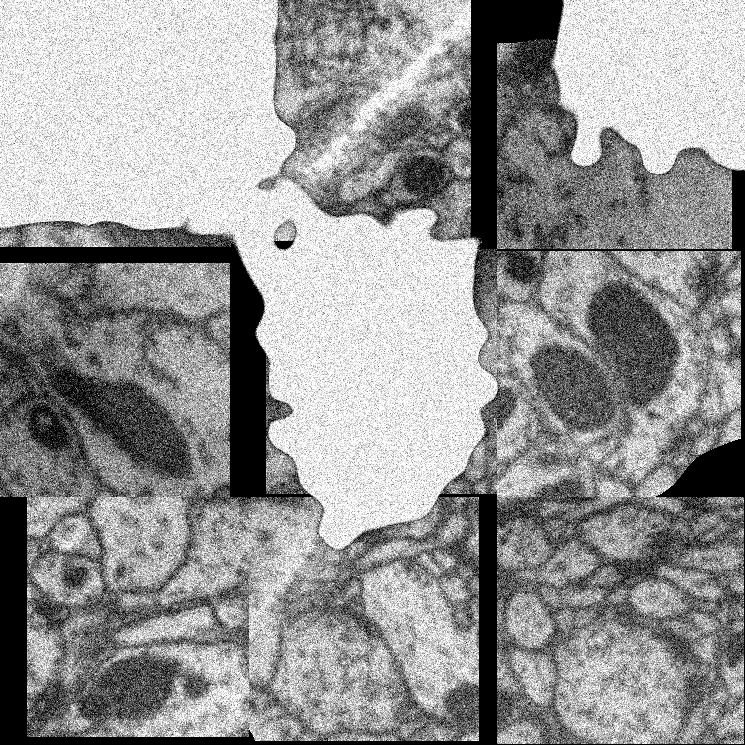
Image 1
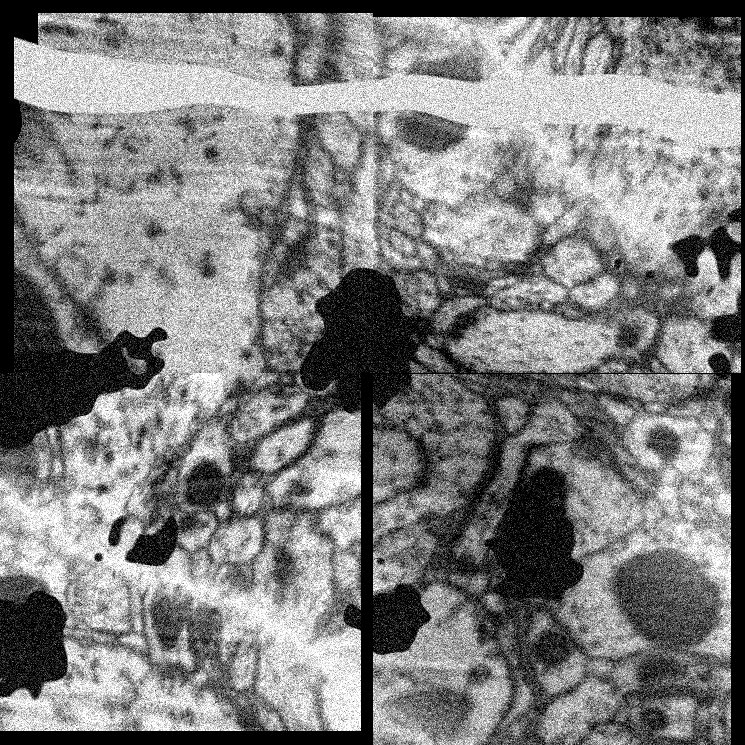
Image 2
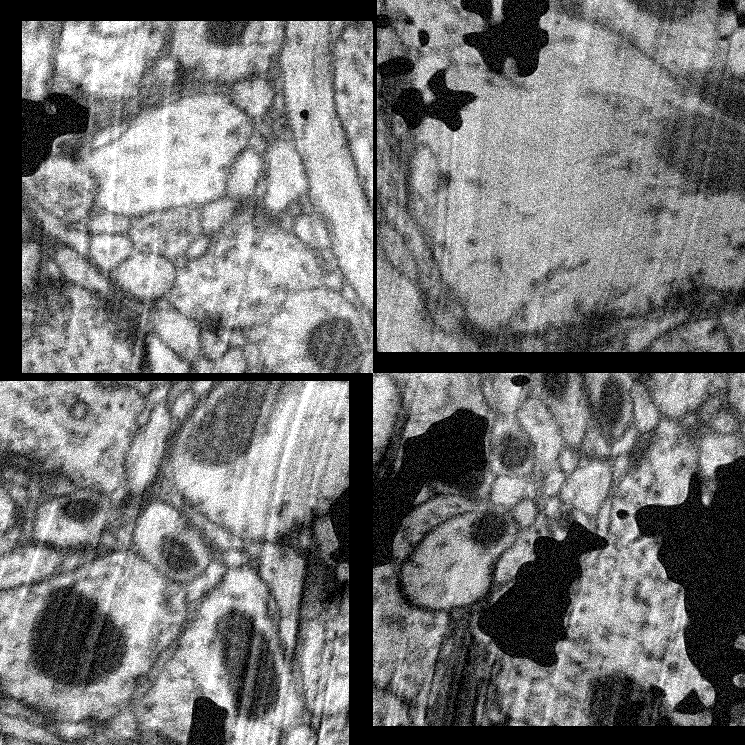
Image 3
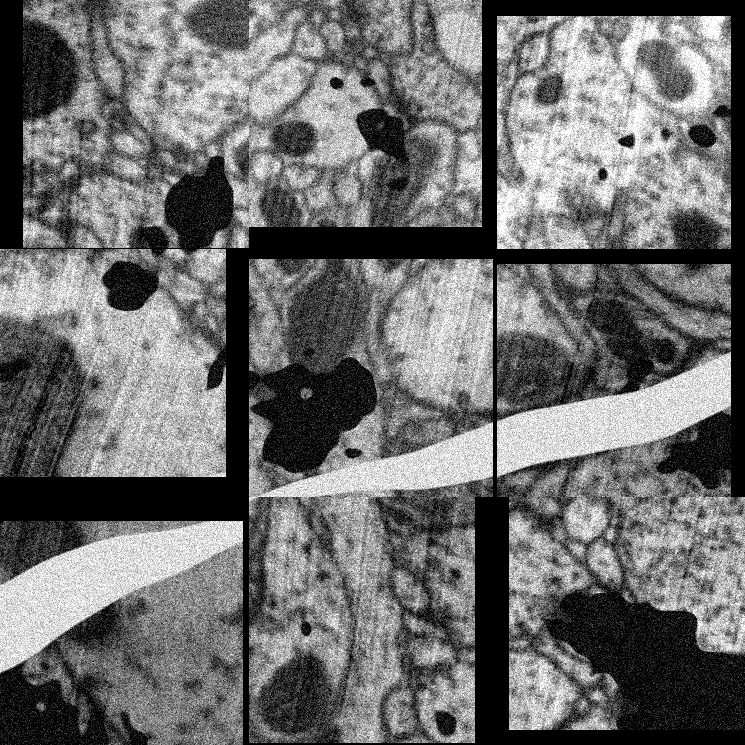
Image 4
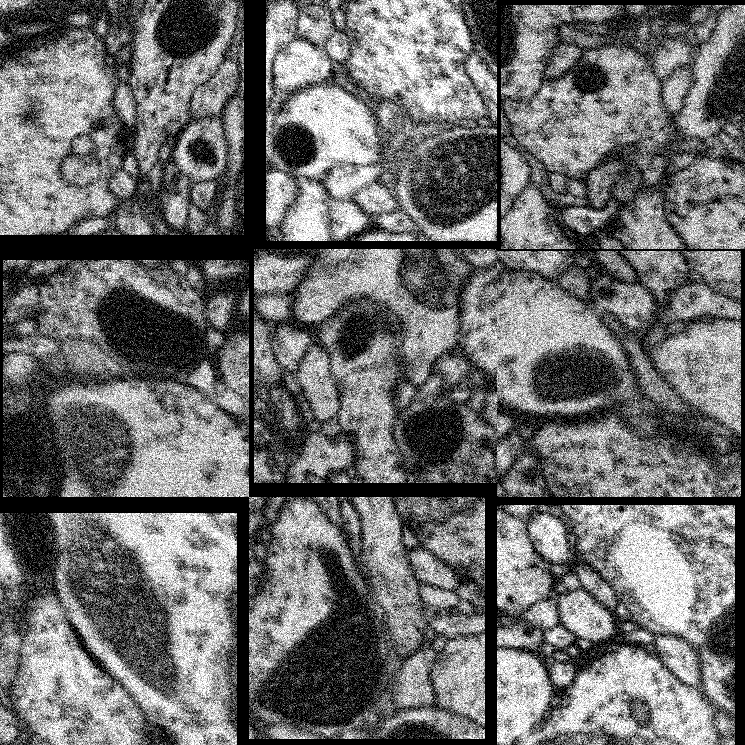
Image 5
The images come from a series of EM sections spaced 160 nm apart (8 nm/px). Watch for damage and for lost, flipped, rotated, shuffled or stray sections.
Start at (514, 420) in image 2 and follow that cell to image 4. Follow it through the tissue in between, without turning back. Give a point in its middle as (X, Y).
(532, 55)

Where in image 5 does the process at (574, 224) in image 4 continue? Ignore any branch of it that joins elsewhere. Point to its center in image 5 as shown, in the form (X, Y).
(600, 181)

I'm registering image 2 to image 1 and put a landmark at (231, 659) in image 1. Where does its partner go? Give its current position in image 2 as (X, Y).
(550, 451)

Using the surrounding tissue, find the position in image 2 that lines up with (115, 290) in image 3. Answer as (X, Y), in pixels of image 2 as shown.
(606, 268)

